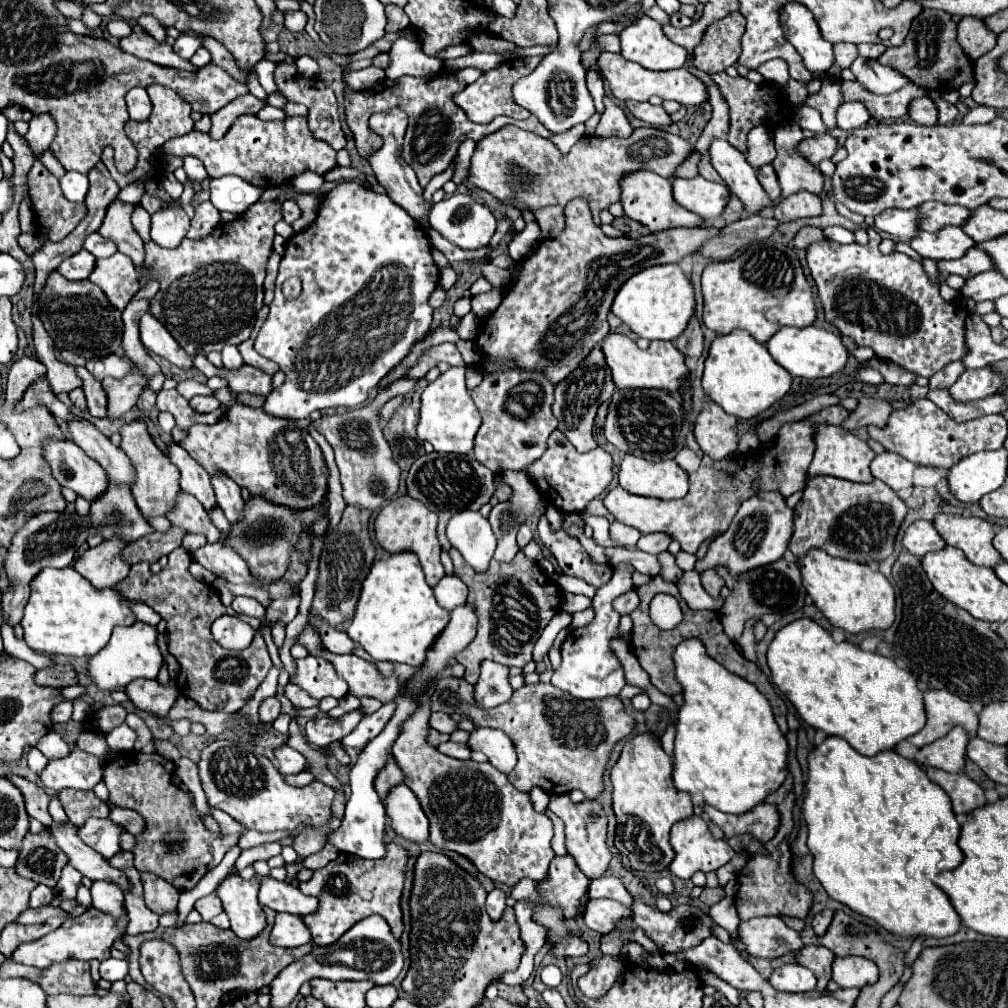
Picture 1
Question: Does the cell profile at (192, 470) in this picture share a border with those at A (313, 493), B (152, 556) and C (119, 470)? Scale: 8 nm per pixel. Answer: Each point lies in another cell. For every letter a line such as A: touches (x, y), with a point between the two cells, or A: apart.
A: touches (193, 458)
B: apart
C: apart

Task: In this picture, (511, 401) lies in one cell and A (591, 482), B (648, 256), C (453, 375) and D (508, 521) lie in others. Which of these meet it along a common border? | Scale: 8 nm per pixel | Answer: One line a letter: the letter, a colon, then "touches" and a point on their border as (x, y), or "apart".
A: touches (543, 451)
B: touches (528, 370)
C: touches (481, 418)
D: touches (510, 469)

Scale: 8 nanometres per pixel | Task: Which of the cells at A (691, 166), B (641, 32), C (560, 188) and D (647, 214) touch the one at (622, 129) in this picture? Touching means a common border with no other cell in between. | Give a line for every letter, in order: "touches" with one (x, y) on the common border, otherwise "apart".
A: apart
B: apart
C: touches (615, 135)
D: apart

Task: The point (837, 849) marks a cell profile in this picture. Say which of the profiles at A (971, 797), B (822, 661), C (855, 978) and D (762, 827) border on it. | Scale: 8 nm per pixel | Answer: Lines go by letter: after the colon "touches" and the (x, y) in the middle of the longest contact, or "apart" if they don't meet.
A: touches (943, 790)
B: touches (857, 750)
C: apart
D: apart

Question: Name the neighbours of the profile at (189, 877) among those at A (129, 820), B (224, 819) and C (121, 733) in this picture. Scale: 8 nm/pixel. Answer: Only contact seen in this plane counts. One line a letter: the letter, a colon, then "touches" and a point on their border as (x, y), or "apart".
A: touches (139, 814)
B: touches (229, 834)
C: touches (123, 753)

